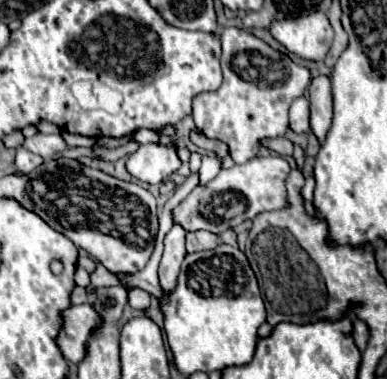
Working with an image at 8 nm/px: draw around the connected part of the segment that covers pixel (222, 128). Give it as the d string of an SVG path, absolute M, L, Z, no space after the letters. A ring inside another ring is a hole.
M227 27L221 43L223 83L217 91L193 97L193 121L205 137L227 143L229 151L259 151L255 145L261 139L281 137L289 129L287 111L291 101L305 93L311 79L309 69L295 65L287 55L237 27Z

